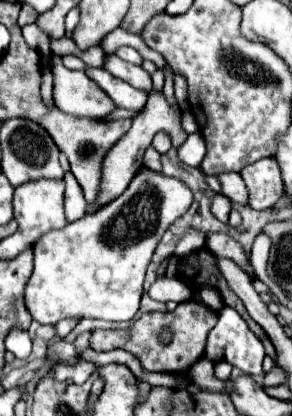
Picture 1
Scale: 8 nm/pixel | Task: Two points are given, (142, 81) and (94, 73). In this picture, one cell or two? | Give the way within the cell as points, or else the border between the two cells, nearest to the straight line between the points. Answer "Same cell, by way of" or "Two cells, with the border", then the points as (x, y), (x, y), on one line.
Two cells, with the border (103, 67), (120, 78), (120, 80), (128, 82), (130, 86), (149, 93)

